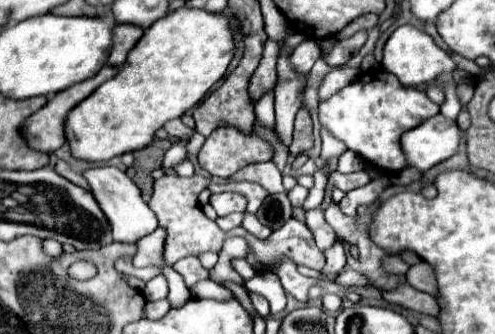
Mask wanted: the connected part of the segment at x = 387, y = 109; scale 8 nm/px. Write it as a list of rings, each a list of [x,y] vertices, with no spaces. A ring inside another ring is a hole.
[[[381,69],[365,71],[355,83],[347,85],[319,105],[321,125],[335,139],[343,141],[349,151],[357,153],[363,161],[385,173],[399,173],[409,167],[401,149],[401,135],[437,113],[439,105],[435,105],[423,89],[403,87],[397,77]]]

